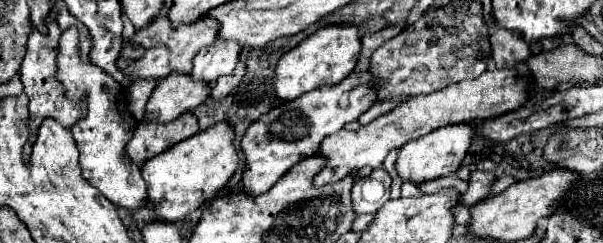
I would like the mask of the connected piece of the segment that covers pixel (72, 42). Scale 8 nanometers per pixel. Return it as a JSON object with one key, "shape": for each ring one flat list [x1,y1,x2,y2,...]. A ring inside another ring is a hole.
{"shape":[[74,27,66,29,60,37,56,77,72,99,78,99,80,95,88,97,86,117,70,127,72,137,76,139,76,145,80,149,82,175,114,205,120,205,128,211,146,207,146,183,140,175,140,167,126,157,126,143,128,139,132,139,138,125,138,121,130,115,126,107,126,89,100,67,78,57,78,31]]}

